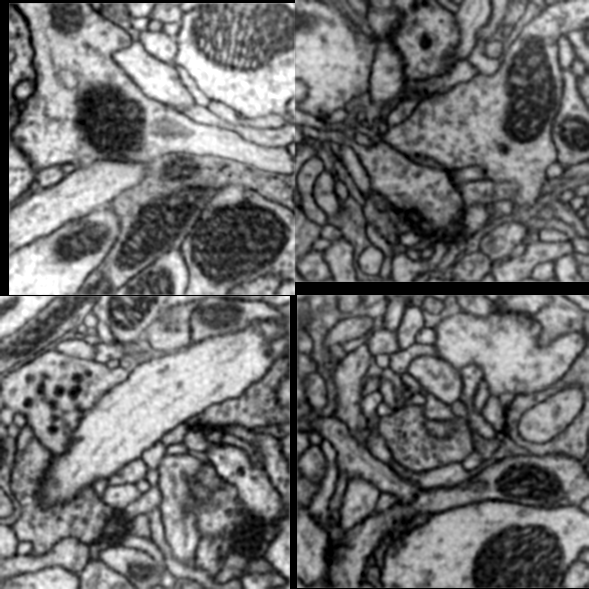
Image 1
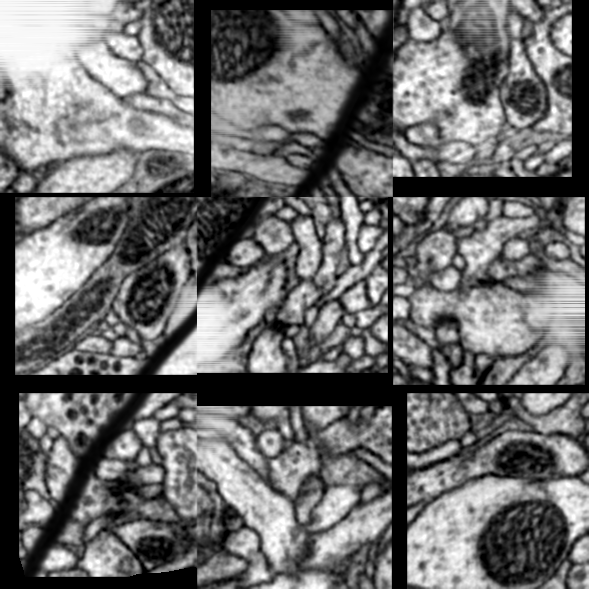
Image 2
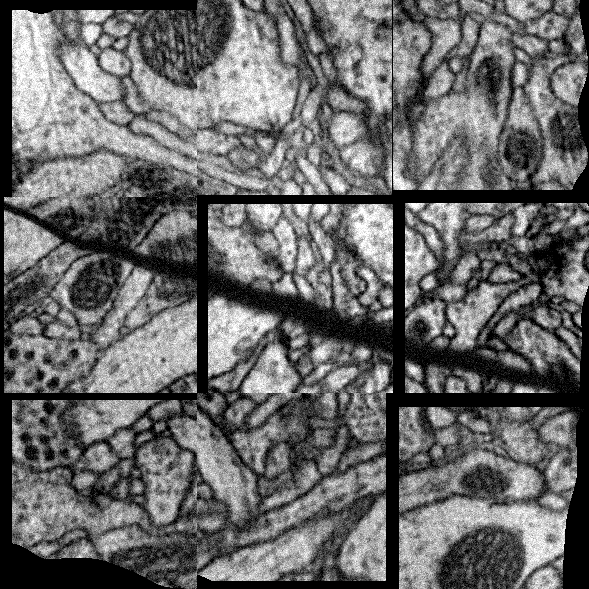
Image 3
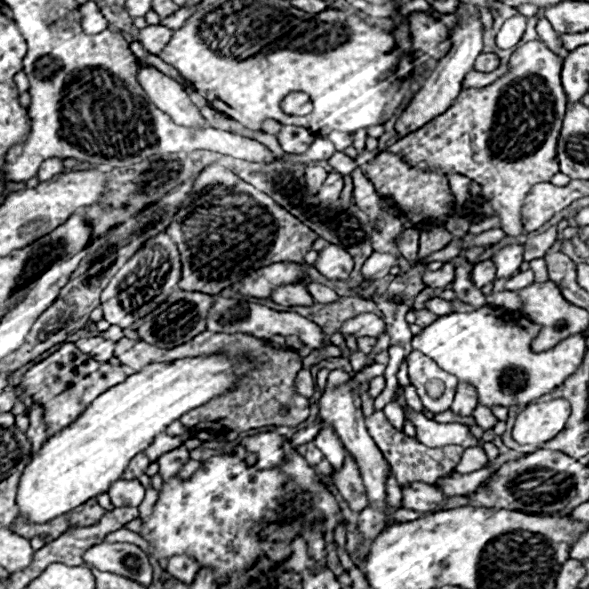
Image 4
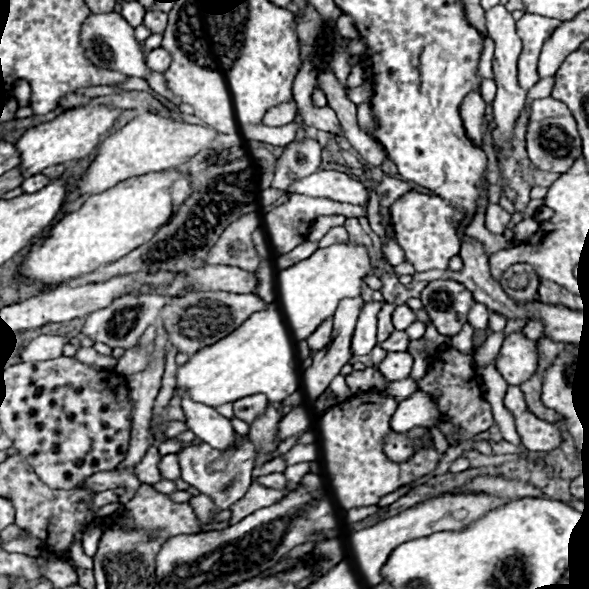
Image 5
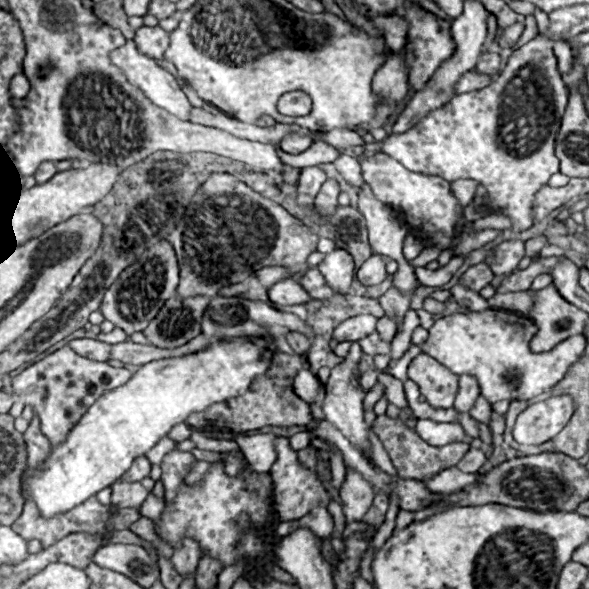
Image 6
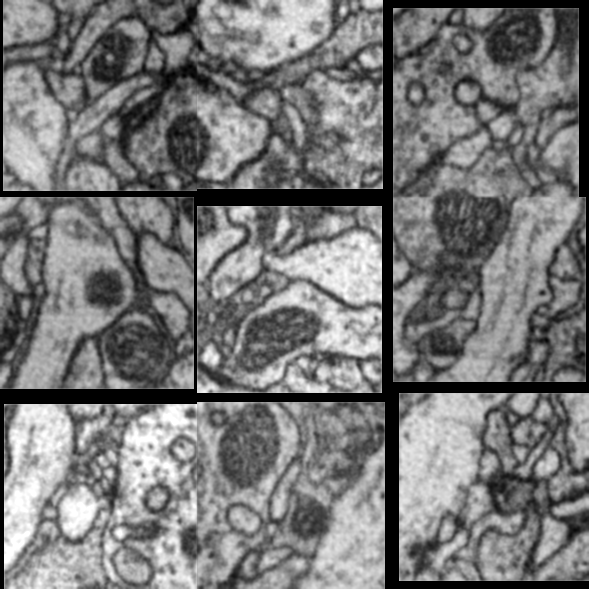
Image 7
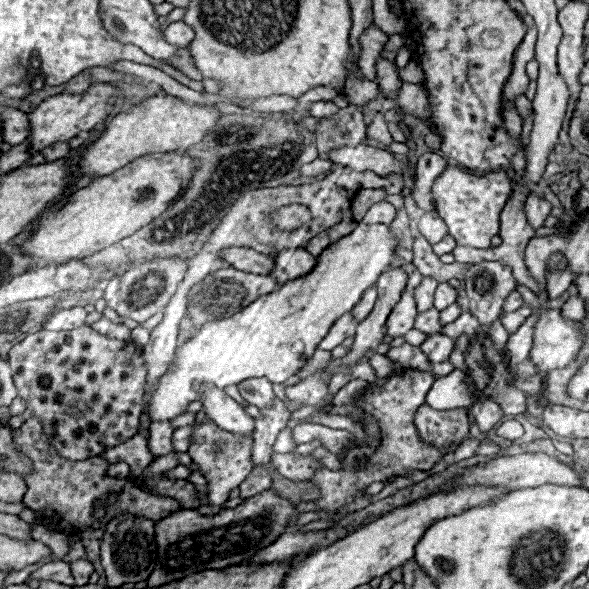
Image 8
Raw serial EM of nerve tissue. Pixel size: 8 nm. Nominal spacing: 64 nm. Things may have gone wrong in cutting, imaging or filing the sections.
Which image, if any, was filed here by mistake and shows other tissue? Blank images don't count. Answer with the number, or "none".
7

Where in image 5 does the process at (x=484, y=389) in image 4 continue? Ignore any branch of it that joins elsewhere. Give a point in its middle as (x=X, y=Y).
(x=518, y=359)

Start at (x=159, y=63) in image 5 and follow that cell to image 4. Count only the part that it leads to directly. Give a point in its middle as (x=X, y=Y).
(x=154, y=38)

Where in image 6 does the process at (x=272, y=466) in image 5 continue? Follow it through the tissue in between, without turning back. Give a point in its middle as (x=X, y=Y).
(x=298, y=442)

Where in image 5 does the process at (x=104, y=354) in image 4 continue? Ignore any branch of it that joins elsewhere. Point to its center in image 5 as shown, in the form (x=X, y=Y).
(x=40, y=348)

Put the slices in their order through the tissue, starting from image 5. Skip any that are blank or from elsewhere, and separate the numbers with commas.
5, 8, 3, 2, 1, 6, 4

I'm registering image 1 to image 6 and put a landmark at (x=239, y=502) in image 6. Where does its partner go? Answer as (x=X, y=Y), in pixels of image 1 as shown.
(x=234, y=503)

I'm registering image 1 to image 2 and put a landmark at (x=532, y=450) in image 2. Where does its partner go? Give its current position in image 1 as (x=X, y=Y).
(x=534, y=475)

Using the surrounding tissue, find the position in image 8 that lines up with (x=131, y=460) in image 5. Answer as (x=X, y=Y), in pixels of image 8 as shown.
(x=139, y=434)

